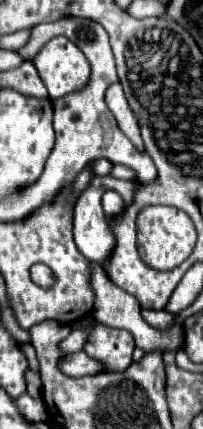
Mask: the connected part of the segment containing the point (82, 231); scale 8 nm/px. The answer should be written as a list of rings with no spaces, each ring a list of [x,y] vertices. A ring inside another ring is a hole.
[[[106,176],[106,178],[92,178],[92,184],[82,192],[82,196],[78,198],[78,204],[74,208],[74,242],[78,246],[78,250],[90,260],[90,262],[96,262],[98,266],[104,268],[104,264],[110,260],[112,252],[114,252],[114,246],[116,246],[116,236],[114,232],[110,230],[110,224],[108,224],[108,216],[104,214],[102,206],[100,206],[100,198],[102,198],[102,192],[106,188],[117,187],[117,192],[122,196],[126,207],[133,203],[133,197],[136,189],[135,183],[128,180],[119,180],[112,176]]]

